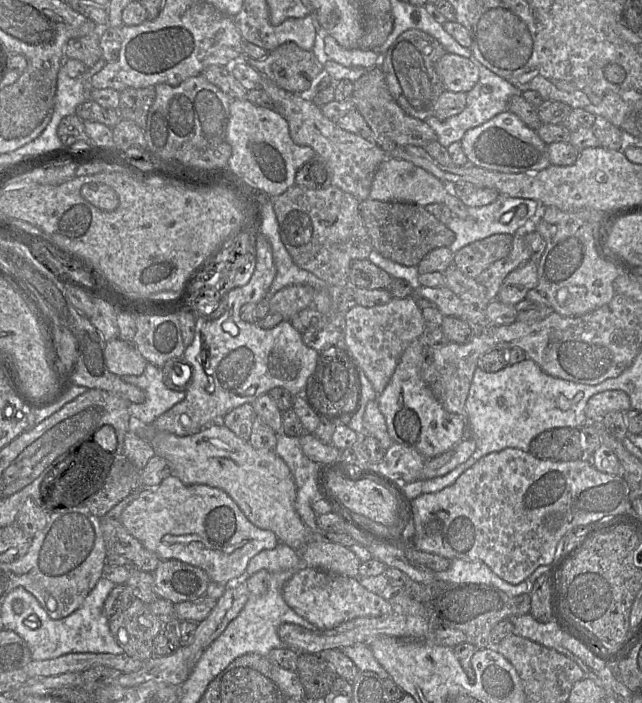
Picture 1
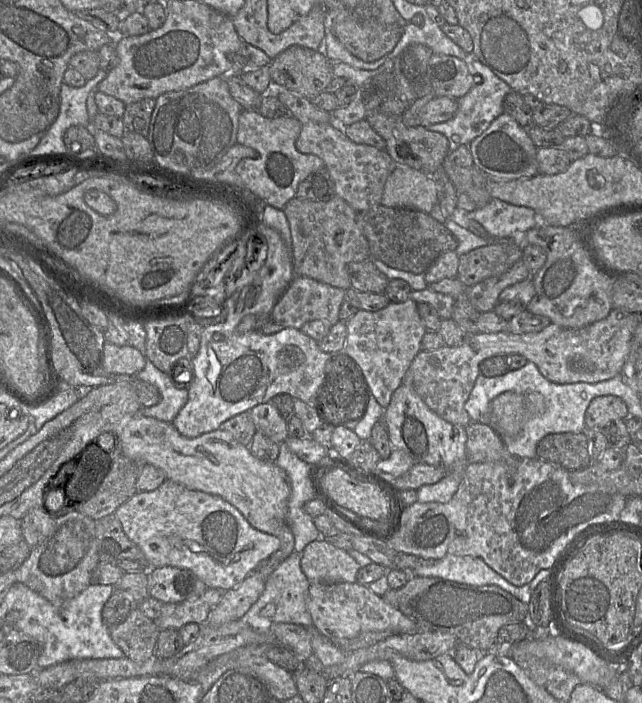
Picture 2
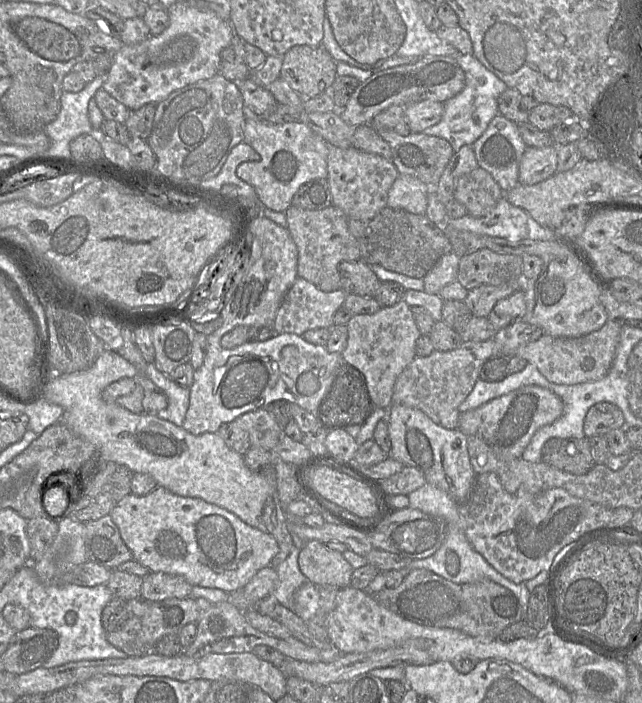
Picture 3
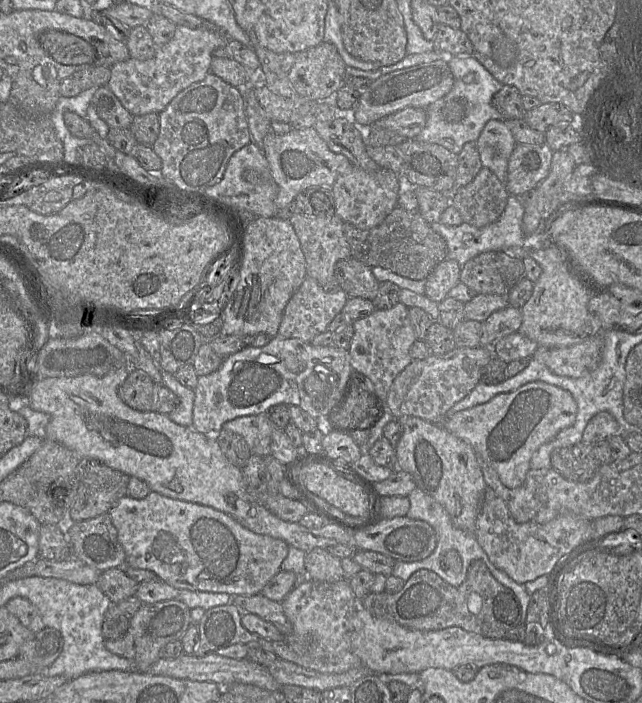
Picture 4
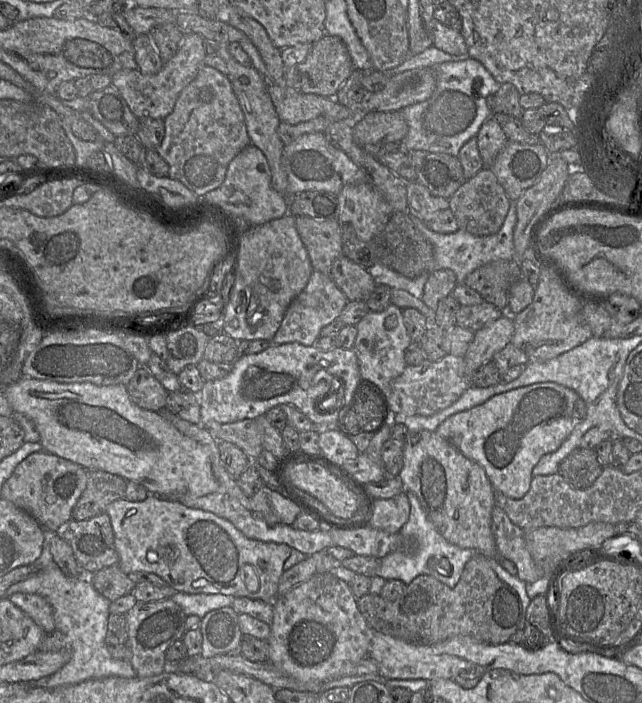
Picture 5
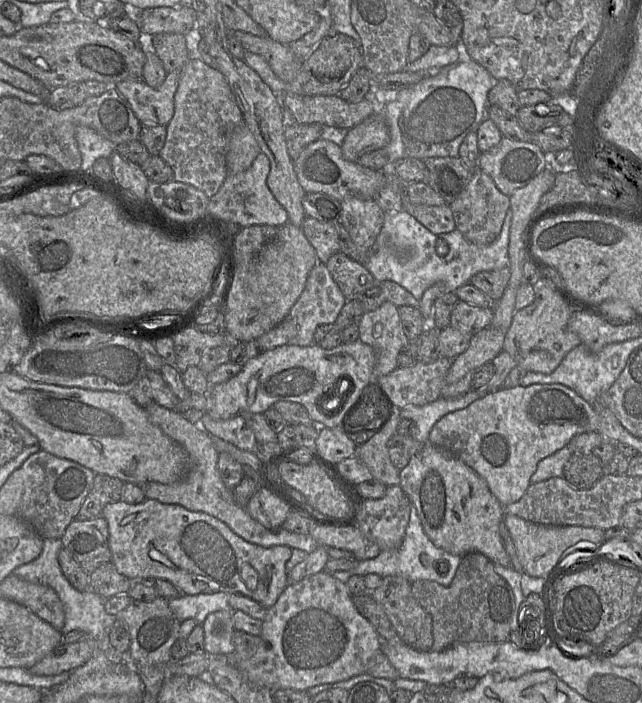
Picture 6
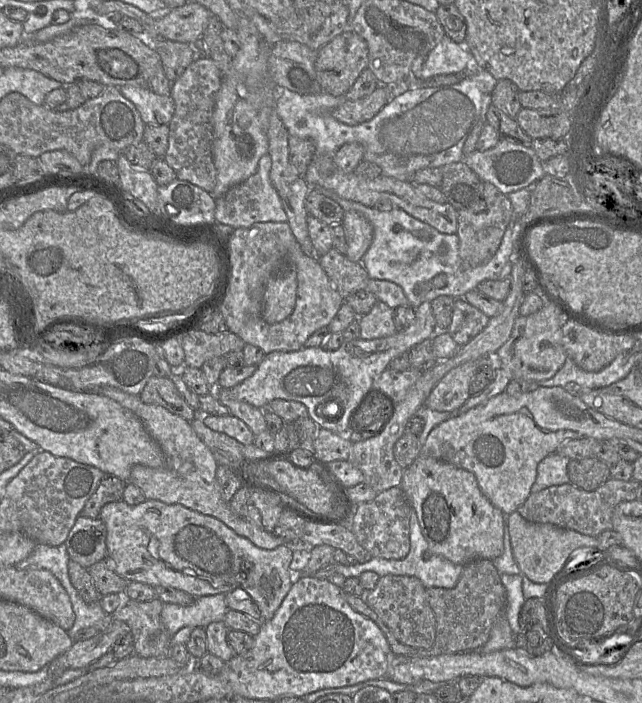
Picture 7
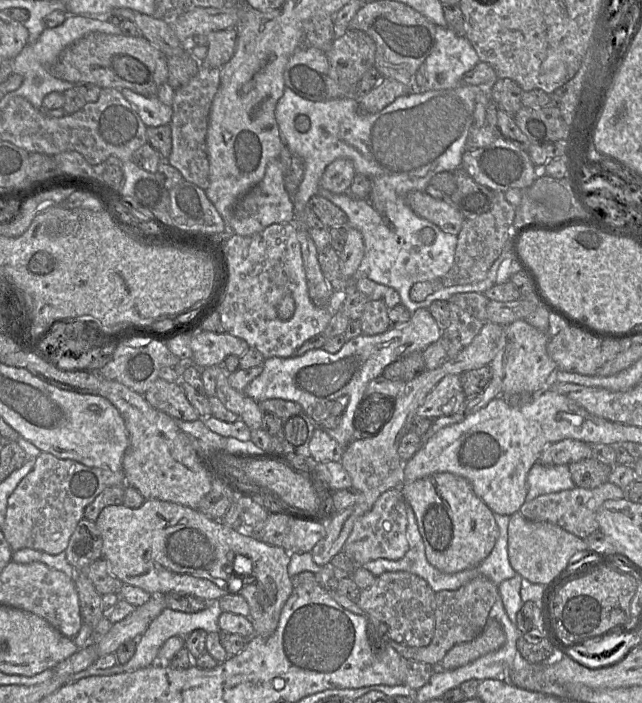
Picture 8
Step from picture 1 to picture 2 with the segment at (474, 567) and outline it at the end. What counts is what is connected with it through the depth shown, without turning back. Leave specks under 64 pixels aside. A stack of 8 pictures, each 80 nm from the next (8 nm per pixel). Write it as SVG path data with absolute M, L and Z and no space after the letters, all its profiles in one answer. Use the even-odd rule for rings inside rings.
M448 554L442 559L414 569L412 575L437 577L475 586L496 585L526 604L529 603L532 593L528 583L522 586L511 584L480 557Z

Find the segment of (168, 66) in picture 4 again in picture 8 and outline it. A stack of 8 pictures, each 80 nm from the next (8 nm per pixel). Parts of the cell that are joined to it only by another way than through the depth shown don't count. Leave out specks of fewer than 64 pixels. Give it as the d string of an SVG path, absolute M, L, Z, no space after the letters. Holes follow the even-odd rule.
M118 89L138 112L147 127L170 125L173 115L172 106L163 104L158 97L146 97L130 89Z

